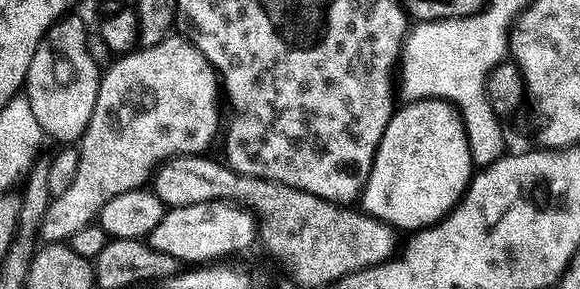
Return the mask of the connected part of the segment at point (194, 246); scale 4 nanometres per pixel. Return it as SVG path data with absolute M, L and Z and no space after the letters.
M209 199L207 203L169 208L164 218L160 221L160 225L156 225L156 229L148 237L148 242L151 247L176 257L183 264L206 265L211 261L221 260L223 257L234 257L230 255L244 250L245 247L252 246L253 243L255 246L257 234L258 225L253 211L247 211L246 208L225 199Z

